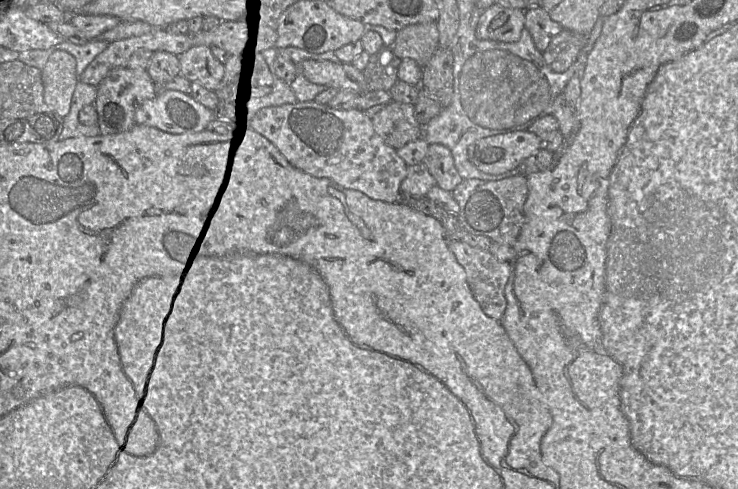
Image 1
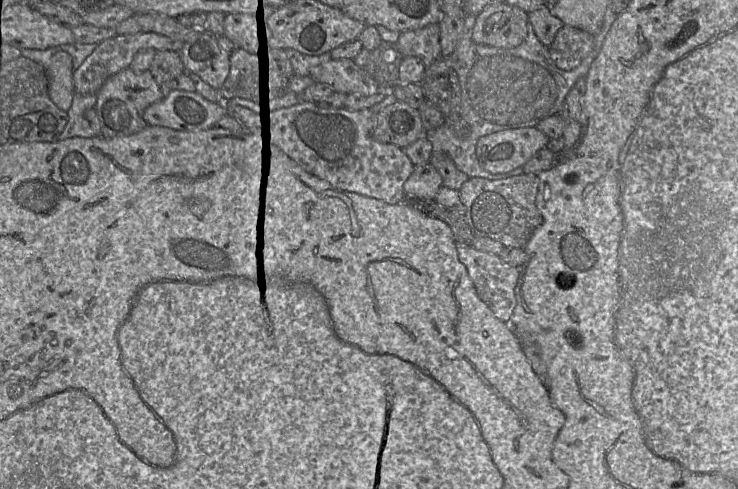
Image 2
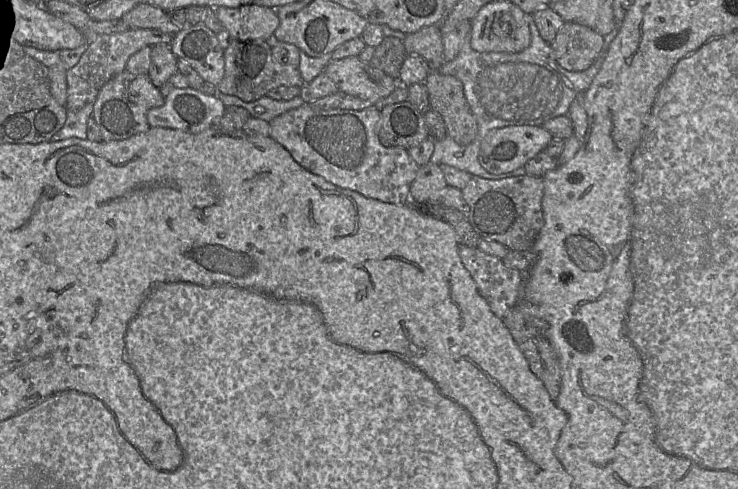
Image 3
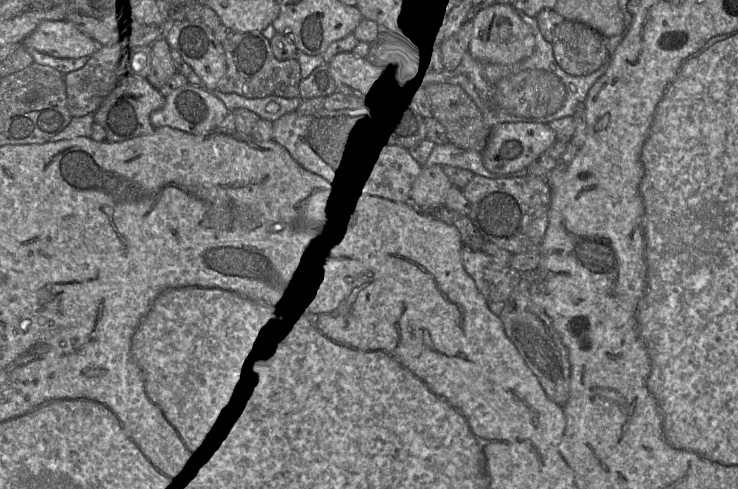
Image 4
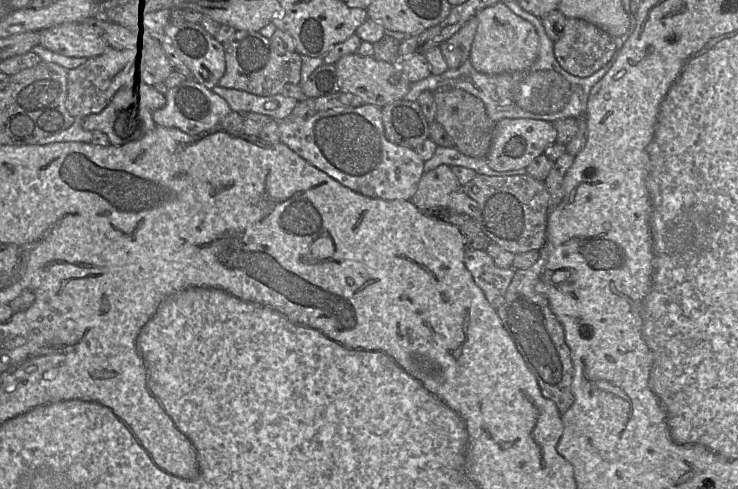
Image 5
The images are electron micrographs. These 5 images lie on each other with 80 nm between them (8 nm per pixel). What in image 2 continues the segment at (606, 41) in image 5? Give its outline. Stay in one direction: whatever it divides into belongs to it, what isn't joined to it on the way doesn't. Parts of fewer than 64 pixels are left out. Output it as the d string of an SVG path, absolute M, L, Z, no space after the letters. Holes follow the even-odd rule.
M564 24L548 50L559 69L571 71L581 64L593 48L594 35Z

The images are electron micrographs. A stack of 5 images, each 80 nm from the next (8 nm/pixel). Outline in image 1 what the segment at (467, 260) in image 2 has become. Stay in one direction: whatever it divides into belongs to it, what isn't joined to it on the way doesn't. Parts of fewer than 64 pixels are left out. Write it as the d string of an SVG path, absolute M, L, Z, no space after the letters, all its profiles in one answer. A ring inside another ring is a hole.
M448 241L448 246L457 261L465 269L471 292L476 301L480 304L483 312L489 317L501 322L507 308L505 287L512 273L511 263L500 262L488 250L473 247L462 241Z

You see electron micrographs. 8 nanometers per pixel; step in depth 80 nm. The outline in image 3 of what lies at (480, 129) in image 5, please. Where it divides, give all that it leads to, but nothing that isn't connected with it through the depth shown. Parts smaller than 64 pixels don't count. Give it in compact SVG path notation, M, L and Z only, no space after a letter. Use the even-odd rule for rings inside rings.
M431 71L424 84L428 91L430 109L442 117L447 135L460 145L470 144L477 136L478 125L464 95L462 82L454 76L444 75L439 71Z

